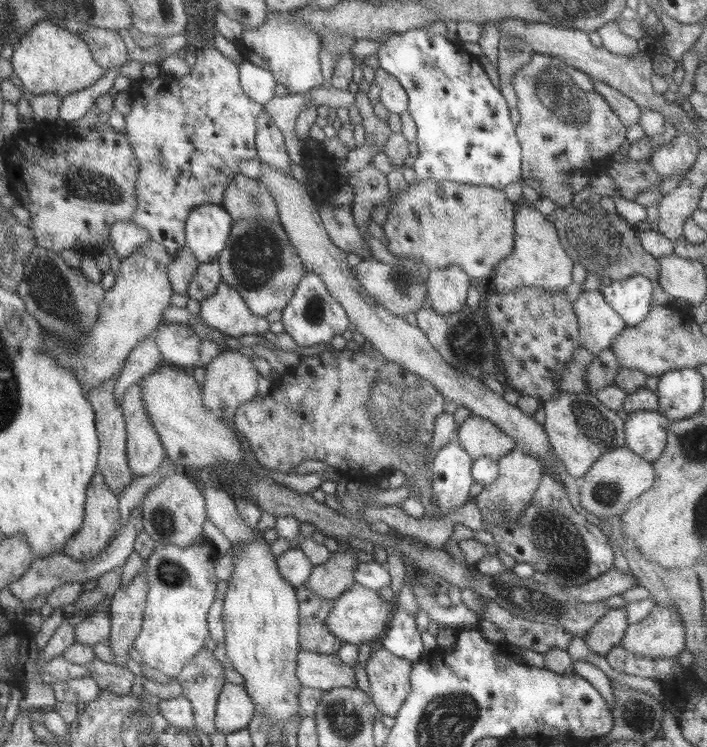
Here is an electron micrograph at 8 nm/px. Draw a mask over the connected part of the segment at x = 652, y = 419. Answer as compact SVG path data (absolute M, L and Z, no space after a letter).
M637 411L628 414L624 427L626 445L637 456L654 462L667 449L671 421L658 411Z

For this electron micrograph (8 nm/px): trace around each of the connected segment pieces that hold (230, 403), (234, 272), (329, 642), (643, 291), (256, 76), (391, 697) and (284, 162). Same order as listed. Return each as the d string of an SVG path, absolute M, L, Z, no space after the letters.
M236 350L222 351L212 361L205 365L206 374L203 383L203 400L205 406L211 410L217 418L232 421L242 404L252 400L258 392L258 370L252 364L248 355Z
M238 220L231 228L227 247L218 256L223 282L242 294L256 316L268 316L272 310L288 306L303 278L304 264L280 222Z
M306 585L296 587L296 596L299 597L300 644L304 650L336 655L343 640L327 626L334 599L324 599Z
M634 275L624 280L615 280L601 291L616 313L628 327L643 322L652 306L652 279Z
M244 60L239 67L241 81L244 92L247 93L252 100L266 105L270 99L275 97L275 77L266 70L251 64L248 60Z
M387 648L372 650L365 667L370 685L368 694L378 706L380 715L395 717L402 710L407 700L406 696L410 692L410 681L412 680L410 668L414 668L414 664L410 664L410 661L404 660L403 657L396 656Z
M266 110L260 112L258 118L255 144L262 162L292 175L290 171L292 160L287 153L283 132L274 124Z

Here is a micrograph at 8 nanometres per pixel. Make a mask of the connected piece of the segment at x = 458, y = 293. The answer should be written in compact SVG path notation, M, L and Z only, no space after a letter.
M460 266L430 270L428 296L432 302L431 307L440 314L452 314L462 310L470 288L470 277Z

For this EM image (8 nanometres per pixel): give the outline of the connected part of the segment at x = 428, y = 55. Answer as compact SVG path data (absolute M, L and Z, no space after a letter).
M412 29L403 33L392 33L377 52L379 68L388 72L404 87L409 98L408 112L417 126L416 144L419 156L414 162L415 181L452 181L474 186L489 186L503 190L512 182L521 182L520 144L514 134L513 118L510 118L507 100L500 90L488 80L488 74L476 56L448 42L444 35L426 29Z

